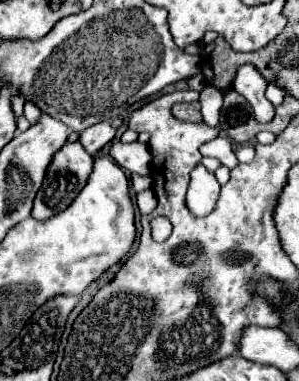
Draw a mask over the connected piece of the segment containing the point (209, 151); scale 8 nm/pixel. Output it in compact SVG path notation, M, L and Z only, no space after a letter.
M219 135L219 137L215 137L213 141L205 143L205 145L201 147L201 155L203 155L203 157L215 157L215 159L219 159L225 167L229 167L229 169L235 168L239 163L235 153L233 153L231 141L229 141L225 135Z

